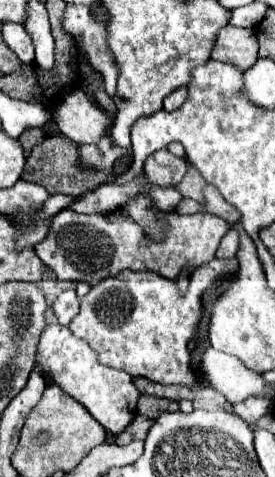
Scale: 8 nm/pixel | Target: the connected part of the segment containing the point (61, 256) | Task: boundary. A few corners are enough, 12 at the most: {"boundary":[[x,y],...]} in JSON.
{"boundary":[[64,209],[34,249],[60,281],[124,269],[176,281],[230,229],[210,213],[158,213],[160,241],[122,211]]}

